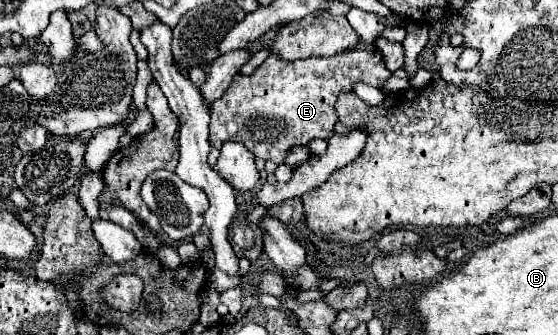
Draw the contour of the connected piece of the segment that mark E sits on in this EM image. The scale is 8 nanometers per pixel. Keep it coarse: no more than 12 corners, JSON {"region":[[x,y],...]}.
{"region":[[379,50],[235,74],[211,110],[211,146],[281,164],[333,134],[359,74],[383,88]]}

